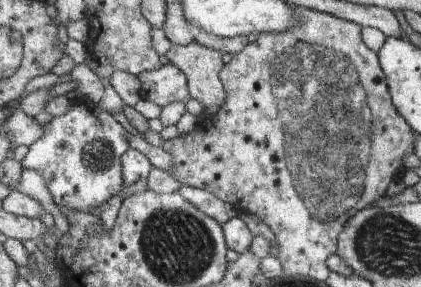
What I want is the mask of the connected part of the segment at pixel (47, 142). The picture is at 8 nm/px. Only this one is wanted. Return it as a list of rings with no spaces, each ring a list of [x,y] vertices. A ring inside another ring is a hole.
[[[76,105],[63,115],[53,117],[44,124],[44,135],[29,146],[26,157],[21,161],[23,169],[34,169],[44,177],[46,187],[57,206],[95,213],[95,210],[98,212],[101,205],[106,205],[106,201],[119,194],[124,187],[124,156],[131,147],[129,133],[108,111],[99,108],[101,109]]]

